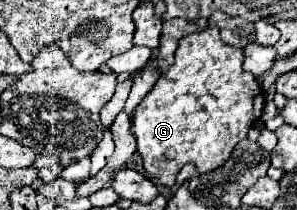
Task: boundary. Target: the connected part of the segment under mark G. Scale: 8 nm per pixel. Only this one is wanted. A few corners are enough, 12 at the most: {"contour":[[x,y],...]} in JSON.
{"contour":[[219,28],[179,42],[133,112],[163,186],[225,164],[261,118]]}

